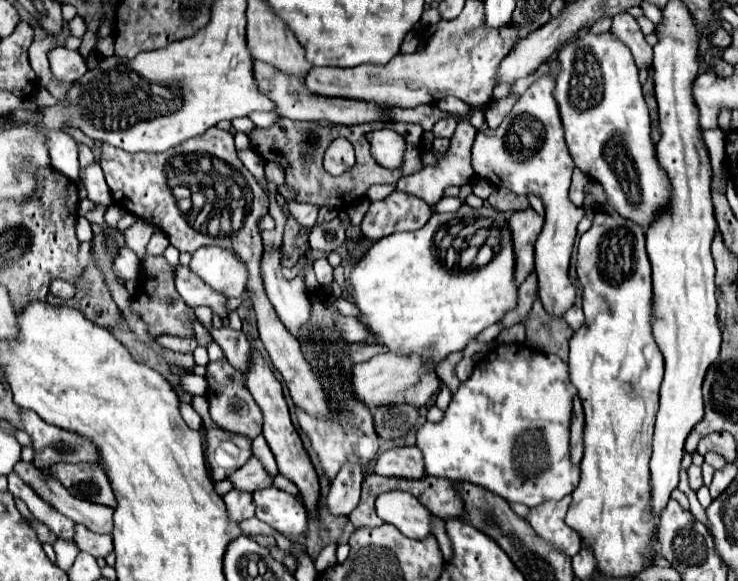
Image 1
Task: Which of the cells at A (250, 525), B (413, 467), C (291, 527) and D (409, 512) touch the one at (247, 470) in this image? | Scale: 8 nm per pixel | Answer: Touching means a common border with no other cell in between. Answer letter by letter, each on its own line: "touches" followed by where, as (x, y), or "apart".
A: apart
B: apart
C: touches (262, 488)
D: apart

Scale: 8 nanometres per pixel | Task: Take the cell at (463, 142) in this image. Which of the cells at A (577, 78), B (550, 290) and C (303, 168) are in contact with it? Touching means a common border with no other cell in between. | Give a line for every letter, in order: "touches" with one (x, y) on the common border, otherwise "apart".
A: apart
B: touches (470, 155)
C: touches (409, 173)

